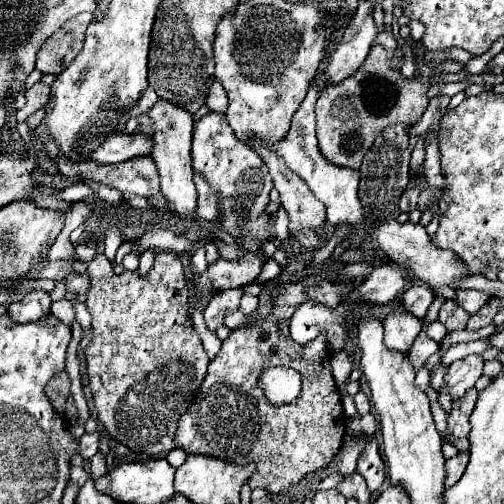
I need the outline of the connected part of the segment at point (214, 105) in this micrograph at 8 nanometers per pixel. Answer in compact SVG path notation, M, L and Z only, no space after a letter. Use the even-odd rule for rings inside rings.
M217 79L213 81L213 85L211 85L211 89L209 89L209 95L207 95L205 105L207 105L211 111L225 113L225 107L227 107L227 95L225 95L225 89L221 87L221 83L217 83Z

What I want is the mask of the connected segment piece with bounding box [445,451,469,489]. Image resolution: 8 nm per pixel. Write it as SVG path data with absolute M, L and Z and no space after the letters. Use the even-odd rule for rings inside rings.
M461 451L457 457L447 459L447 463L445 463L445 471L447 471L445 487L447 487L447 489L453 487L453 485L461 479L461 475L463 475L463 471L465 471L465 467L467 467L467 461L469 461L469 455L463 453L463 451Z

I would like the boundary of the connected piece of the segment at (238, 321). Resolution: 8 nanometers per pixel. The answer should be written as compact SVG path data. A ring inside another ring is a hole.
M237 309L237 311L233 311L233 313L229 313L229 315L225 317L225 325L227 325L229 329L235 329L235 327L247 323L247 321L249 321L249 317L247 317L241 309Z

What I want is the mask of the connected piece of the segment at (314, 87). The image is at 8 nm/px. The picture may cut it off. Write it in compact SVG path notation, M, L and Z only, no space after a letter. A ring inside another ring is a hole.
M313 81L311 87L309 87L307 97L303 99L303 103L299 105L297 113L293 115L289 135L281 143L273 145L271 149L277 151L277 155L285 159L287 167L293 169L297 175L301 175L309 183L313 195L323 201L323 205L327 207L327 223L329 225L339 225L339 223L357 225L357 223L363 221L363 205L361 205L361 201L357 197L359 171L331 165L321 155L321 151L317 147L317 137L315 137L315 99L319 97L319 91L321 91L319 85Z

